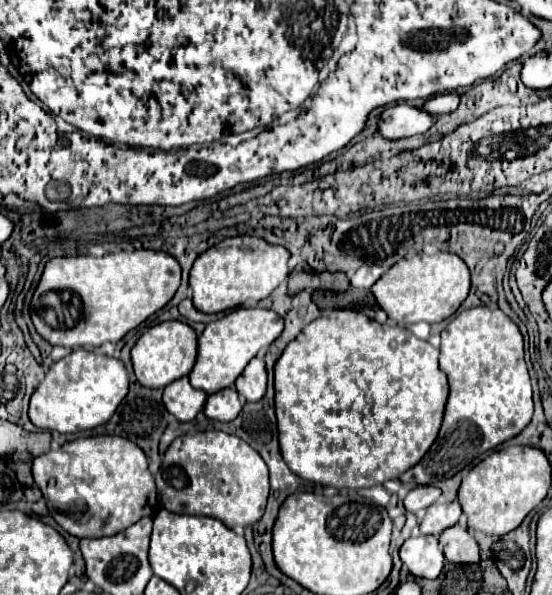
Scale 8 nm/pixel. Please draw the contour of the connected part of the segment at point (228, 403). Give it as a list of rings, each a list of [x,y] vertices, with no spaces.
[[[233,387],[209,395],[203,409],[203,413],[215,421],[233,421],[239,415],[239,411],[241,411],[241,403]]]

